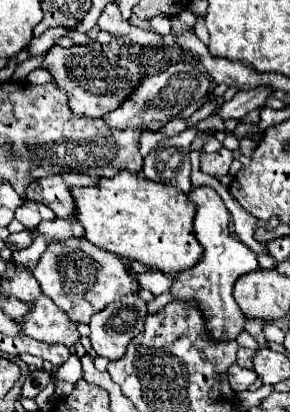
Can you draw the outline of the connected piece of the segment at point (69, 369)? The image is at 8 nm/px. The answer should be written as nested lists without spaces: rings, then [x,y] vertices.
[[[70,356],[68,358],[68,362],[62,366],[62,368],[58,368],[58,372],[56,372],[56,376],[54,376],[54,382],[58,382],[58,380],[66,380],[66,382],[78,382],[82,378],[82,366],[80,366],[80,358],[78,356]]]

